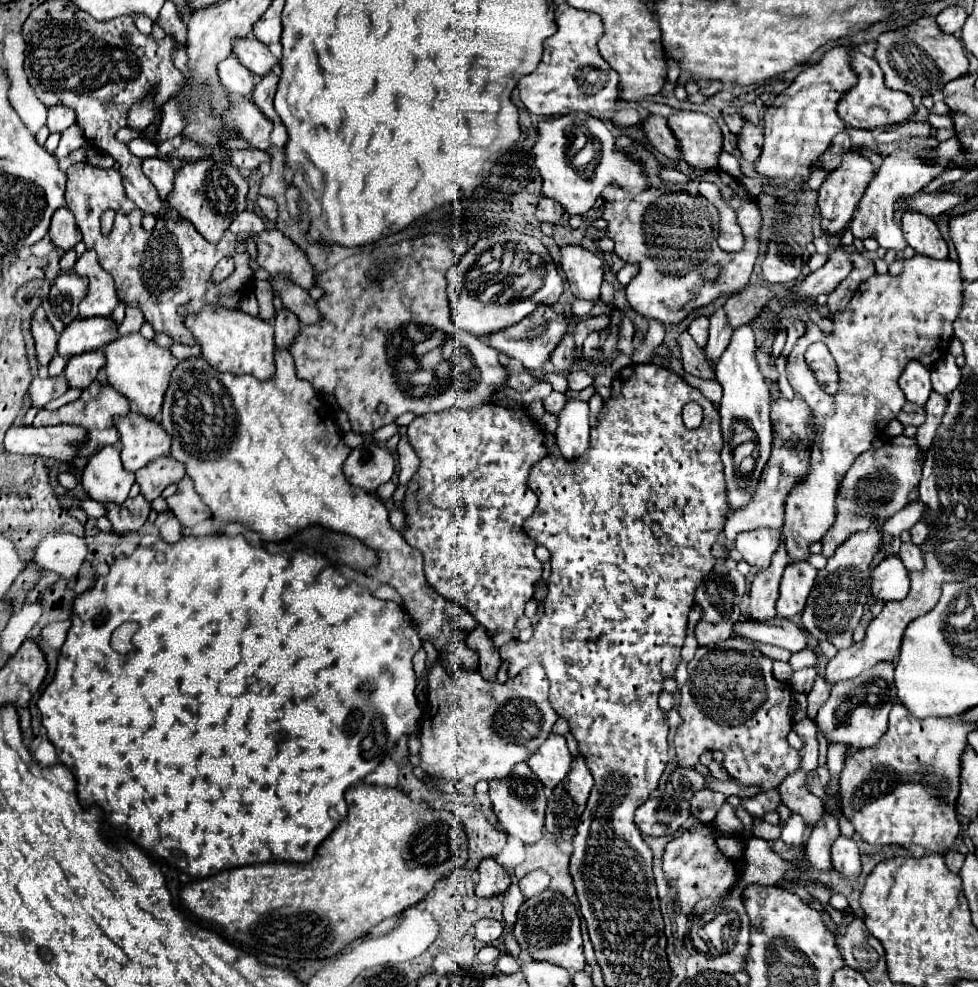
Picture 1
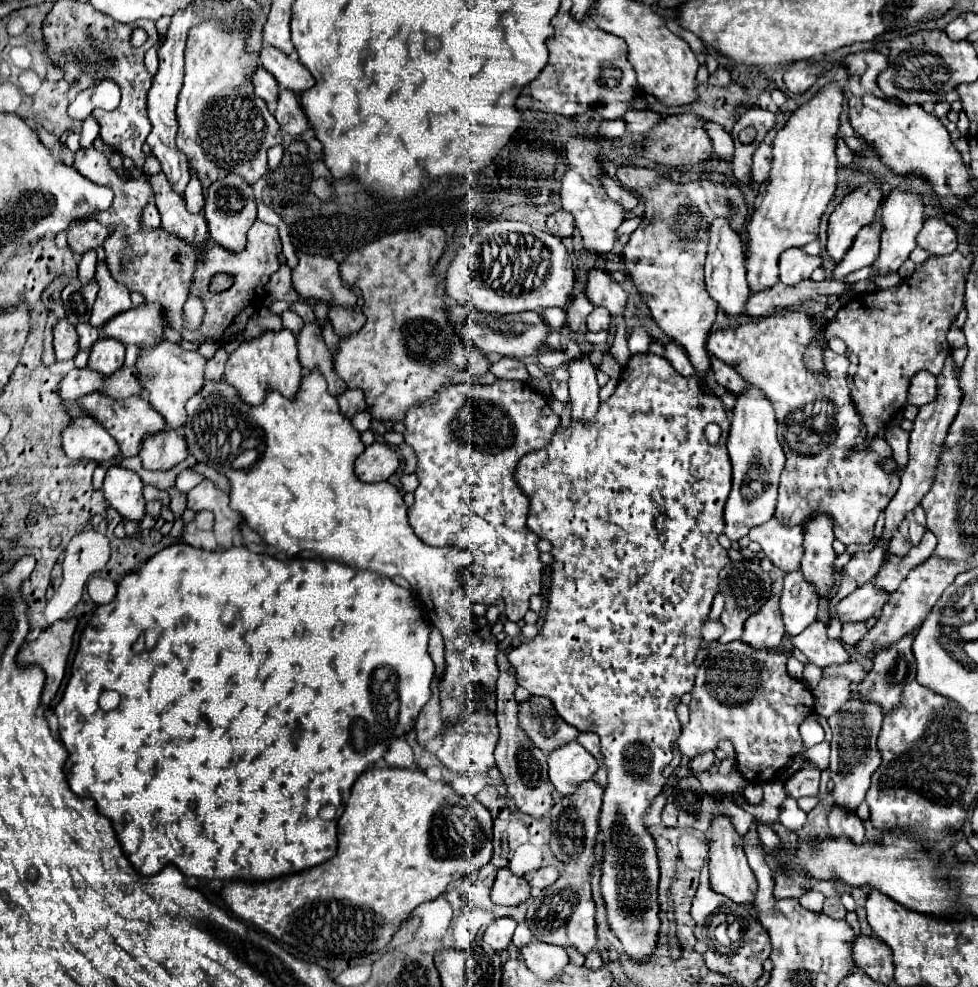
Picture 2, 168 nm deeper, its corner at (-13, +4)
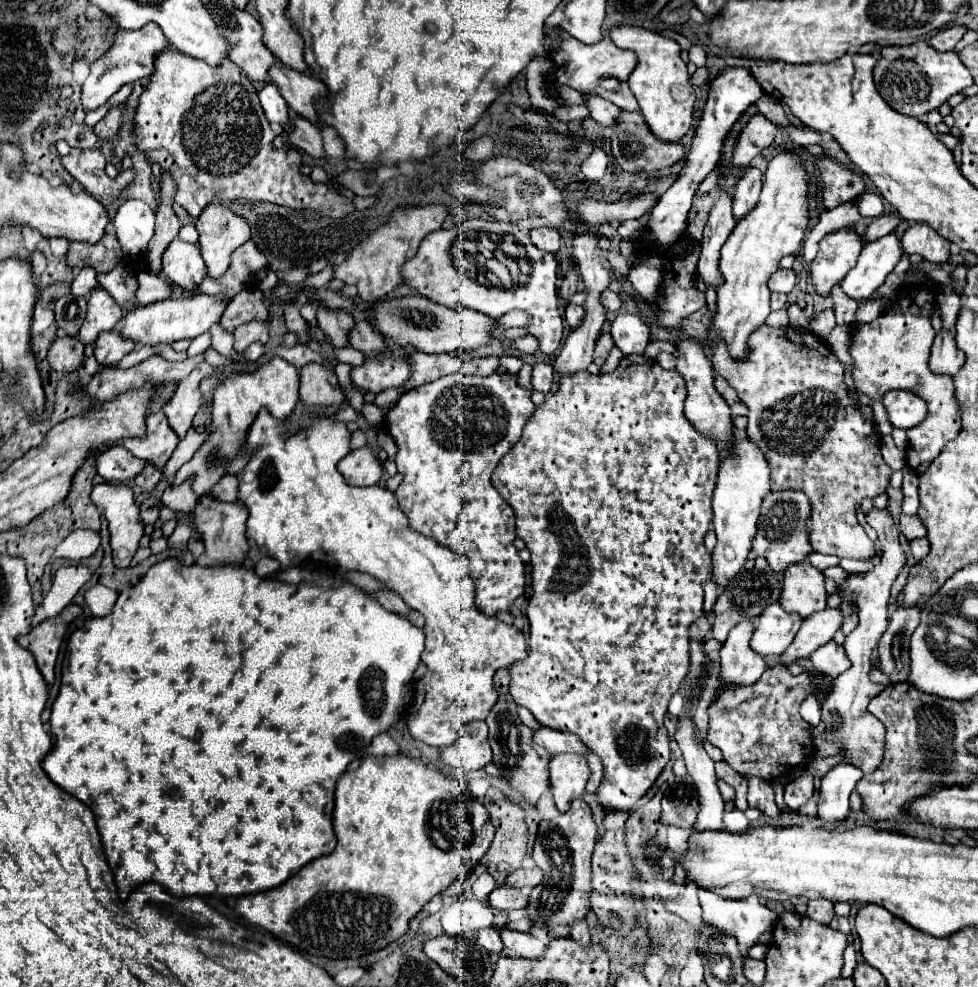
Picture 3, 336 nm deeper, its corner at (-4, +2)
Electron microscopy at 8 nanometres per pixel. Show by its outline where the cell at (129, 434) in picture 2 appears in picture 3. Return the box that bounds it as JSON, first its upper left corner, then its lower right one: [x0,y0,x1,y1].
[121,411,179,467]

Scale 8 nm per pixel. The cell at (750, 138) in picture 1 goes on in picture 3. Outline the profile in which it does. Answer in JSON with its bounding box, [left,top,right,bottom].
[733,167,763,219]

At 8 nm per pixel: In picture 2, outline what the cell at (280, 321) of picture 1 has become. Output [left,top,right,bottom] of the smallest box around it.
[298,323,346,395]

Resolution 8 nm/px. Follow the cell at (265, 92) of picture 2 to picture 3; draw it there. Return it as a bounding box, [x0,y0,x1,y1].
[257,83,289,125]

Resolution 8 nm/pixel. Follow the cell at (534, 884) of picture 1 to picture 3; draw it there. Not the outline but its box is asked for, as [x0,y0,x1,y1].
[505,867,543,889]

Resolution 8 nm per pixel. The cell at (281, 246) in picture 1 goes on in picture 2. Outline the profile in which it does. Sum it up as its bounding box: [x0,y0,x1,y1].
[292,255,358,309]

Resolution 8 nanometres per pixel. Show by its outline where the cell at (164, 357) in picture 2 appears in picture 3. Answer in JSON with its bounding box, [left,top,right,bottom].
[163,363,213,439]

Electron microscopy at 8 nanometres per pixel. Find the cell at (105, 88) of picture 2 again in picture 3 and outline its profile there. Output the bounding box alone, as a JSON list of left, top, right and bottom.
[81,23,169,113]

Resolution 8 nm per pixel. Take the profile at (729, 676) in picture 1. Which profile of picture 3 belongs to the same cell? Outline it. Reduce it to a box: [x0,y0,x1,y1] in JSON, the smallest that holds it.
[709,665,821,781]

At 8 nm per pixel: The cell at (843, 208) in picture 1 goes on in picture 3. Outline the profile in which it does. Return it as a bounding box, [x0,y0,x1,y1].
[809,227,863,295]

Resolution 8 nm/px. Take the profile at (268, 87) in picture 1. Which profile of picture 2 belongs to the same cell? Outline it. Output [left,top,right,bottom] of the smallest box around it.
[276,89,310,137]

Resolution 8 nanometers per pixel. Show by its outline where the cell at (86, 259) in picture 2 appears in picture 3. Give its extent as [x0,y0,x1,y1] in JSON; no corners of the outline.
[71,269,99,297]

